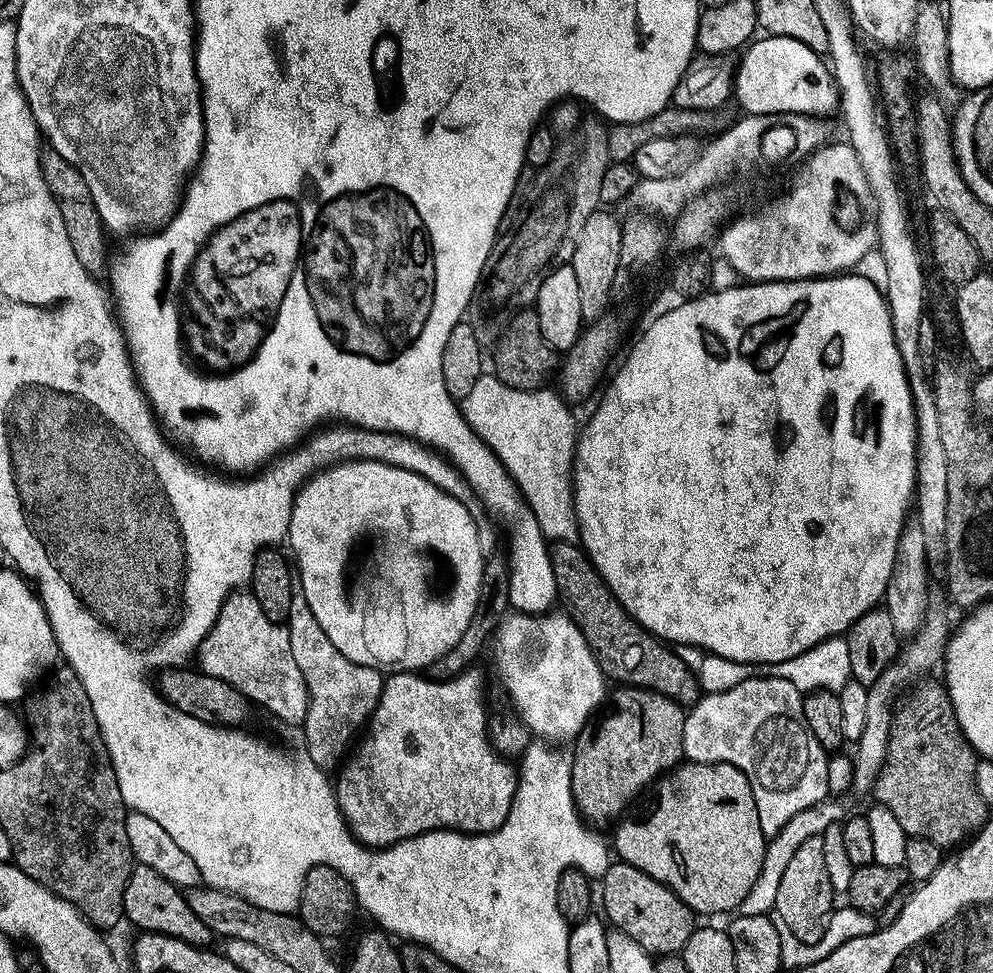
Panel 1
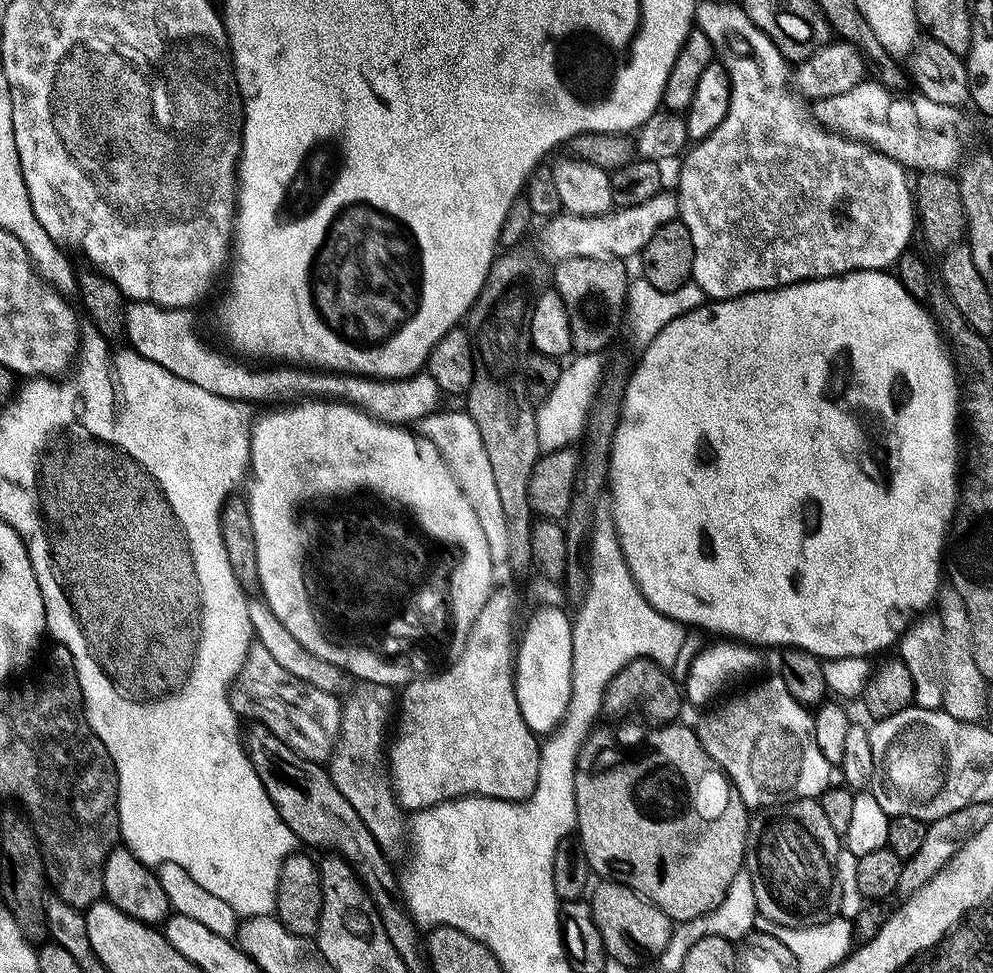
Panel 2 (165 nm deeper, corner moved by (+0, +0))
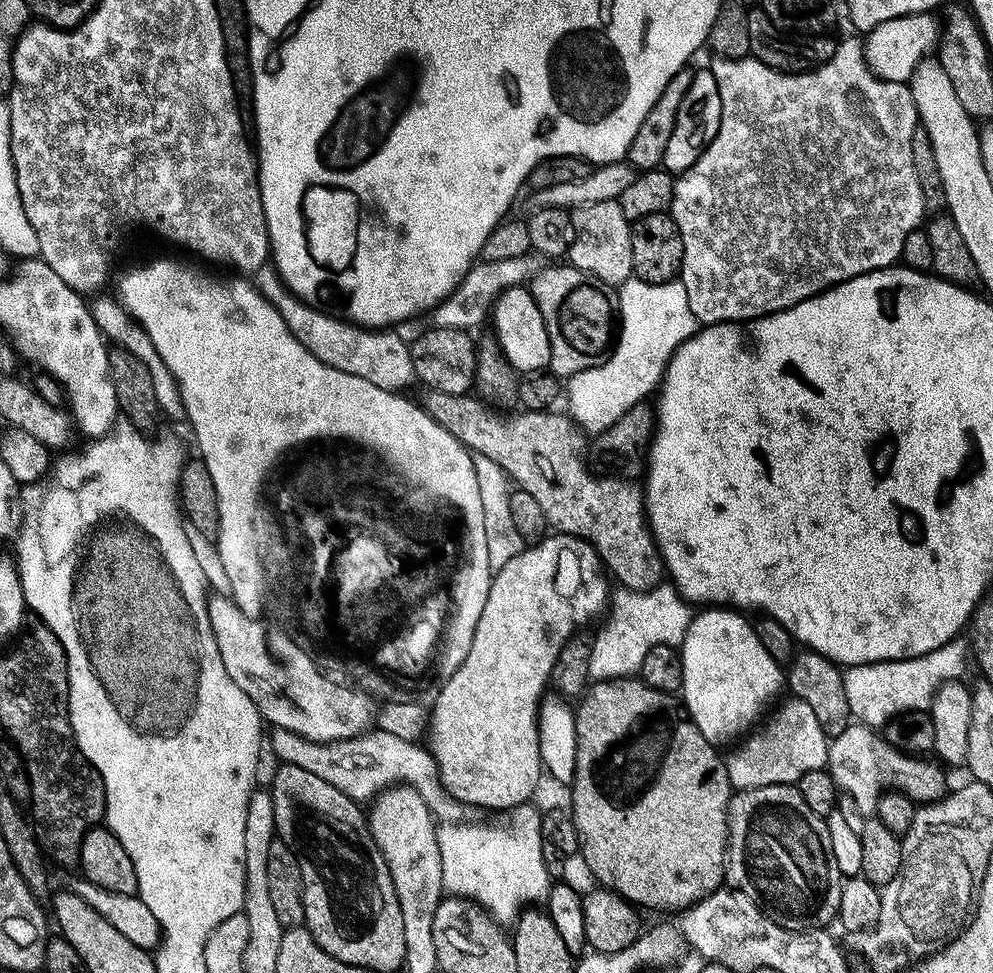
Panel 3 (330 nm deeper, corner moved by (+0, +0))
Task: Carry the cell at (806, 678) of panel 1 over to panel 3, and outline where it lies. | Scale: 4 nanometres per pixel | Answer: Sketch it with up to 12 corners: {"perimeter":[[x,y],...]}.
{"perimeter":[[957,638],[909,660],[853,664],[846,702],[880,726],[931,705],[959,681],[970,648]]}

